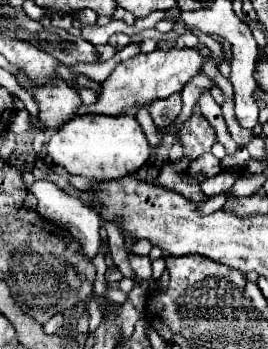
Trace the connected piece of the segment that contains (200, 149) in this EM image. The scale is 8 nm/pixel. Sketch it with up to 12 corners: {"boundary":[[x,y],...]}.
{"boundary":[[200,113],[178,127],[184,157],[208,153],[214,127]]}

